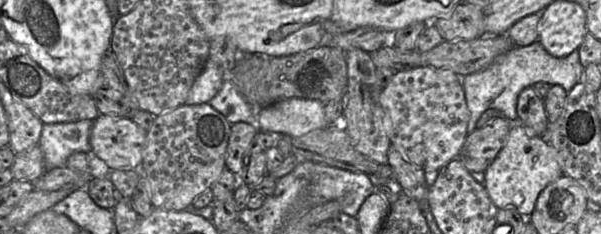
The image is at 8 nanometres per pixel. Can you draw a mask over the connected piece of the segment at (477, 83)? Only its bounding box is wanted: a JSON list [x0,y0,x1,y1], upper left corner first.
[461,40,583,133]

